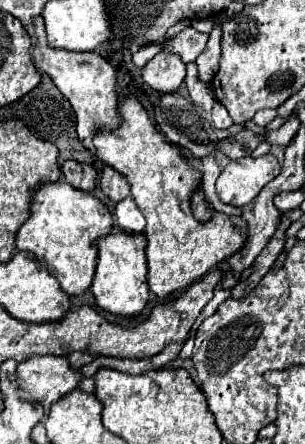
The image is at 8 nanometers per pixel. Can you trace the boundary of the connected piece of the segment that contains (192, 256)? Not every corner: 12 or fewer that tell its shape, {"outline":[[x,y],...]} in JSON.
{"outline":[[134,95],[96,157],[146,217],[148,287],[188,289],[244,247],[242,217],[194,219],[202,173]]}

